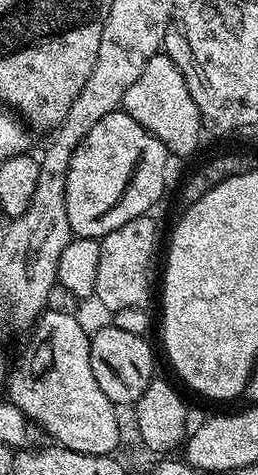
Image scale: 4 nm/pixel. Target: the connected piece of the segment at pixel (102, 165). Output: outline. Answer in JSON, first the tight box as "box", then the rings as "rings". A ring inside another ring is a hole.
{"box":[65,110,169,240],"rings":[[[116,110],[105,114],[89,134],[77,146],[69,162],[65,178],[65,214],[69,214],[69,226],[76,237],[99,240],[108,236],[117,226],[133,222],[133,218],[148,215],[151,207],[162,198],[167,188],[165,164],[169,159],[167,147],[161,143],[145,126],[141,126],[129,114]]]}

